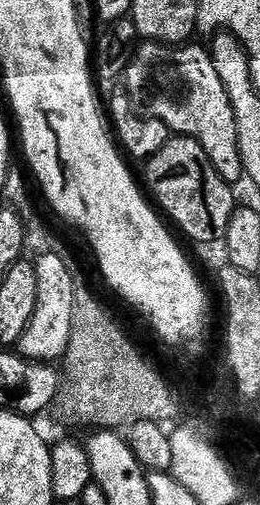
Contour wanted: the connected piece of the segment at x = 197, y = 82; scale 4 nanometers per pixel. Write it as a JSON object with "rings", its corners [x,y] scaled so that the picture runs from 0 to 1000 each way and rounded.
{"rings":[[[612,81],[535,83],[477,133],[481,186],[500,190],[504,204],[542,226],[631,240],[669,267],[719,267],[731,275],[758,275],[762,285],[800,303],[815,327],[831,327],[831,343],[846,343],[869,362],[915,366],[938,354],[938,333],[915,293],[908,224],[892,216],[892,200],[862,176],[862,160],[846,160],[846,145],[831,145],[831,129],[808,119],[804,99],[788,91],[723,91],[731,89],[658,89]]]}

